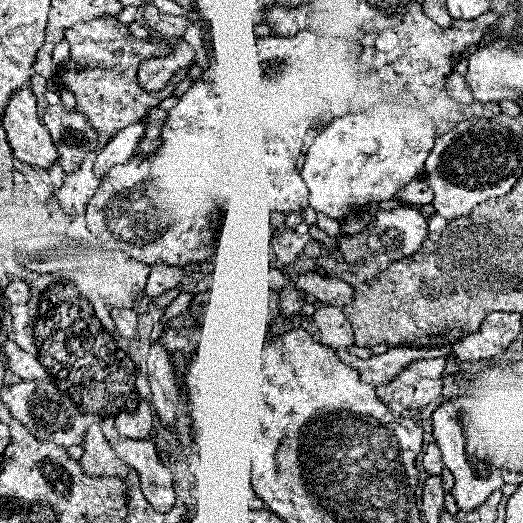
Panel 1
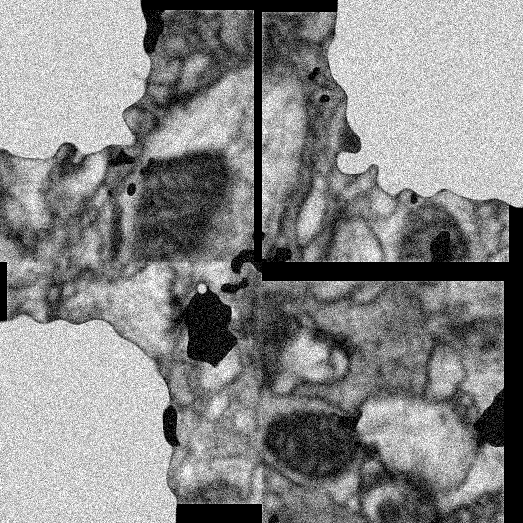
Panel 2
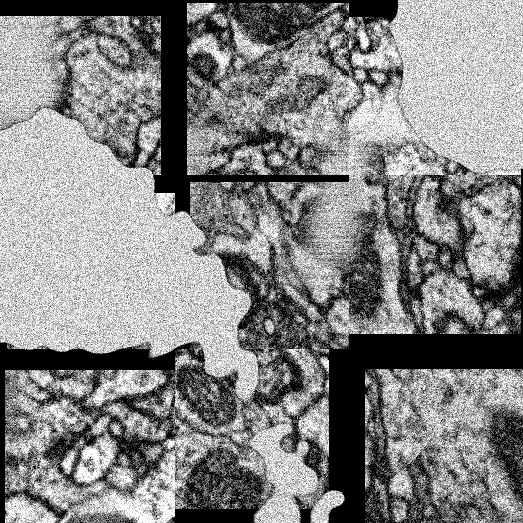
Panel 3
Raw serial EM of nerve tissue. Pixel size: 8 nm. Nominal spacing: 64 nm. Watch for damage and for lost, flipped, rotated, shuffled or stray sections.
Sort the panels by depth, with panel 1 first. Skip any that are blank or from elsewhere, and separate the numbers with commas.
1, 2, 3

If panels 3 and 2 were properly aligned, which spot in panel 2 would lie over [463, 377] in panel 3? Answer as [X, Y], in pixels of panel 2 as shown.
[231, 95]

